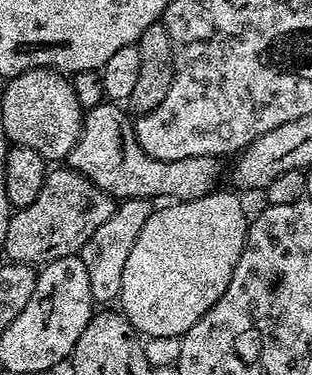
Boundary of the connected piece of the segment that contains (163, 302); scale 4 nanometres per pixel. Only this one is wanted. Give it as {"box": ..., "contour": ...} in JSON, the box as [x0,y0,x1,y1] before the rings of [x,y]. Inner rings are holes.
{"box":[118,190,249,337],"contour":[[[216,190],[209,196],[196,200],[180,200],[168,203],[168,208],[152,211],[150,218],[141,226],[133,251],[125,261],[125,274],[121,277],[118,307],[136,333],[144,337],[182,337],[204,314],[225,294],[229,278],[243,253],[247,241],[249,216],[243,213],[243,204],[234,196],[236,193]]]}

